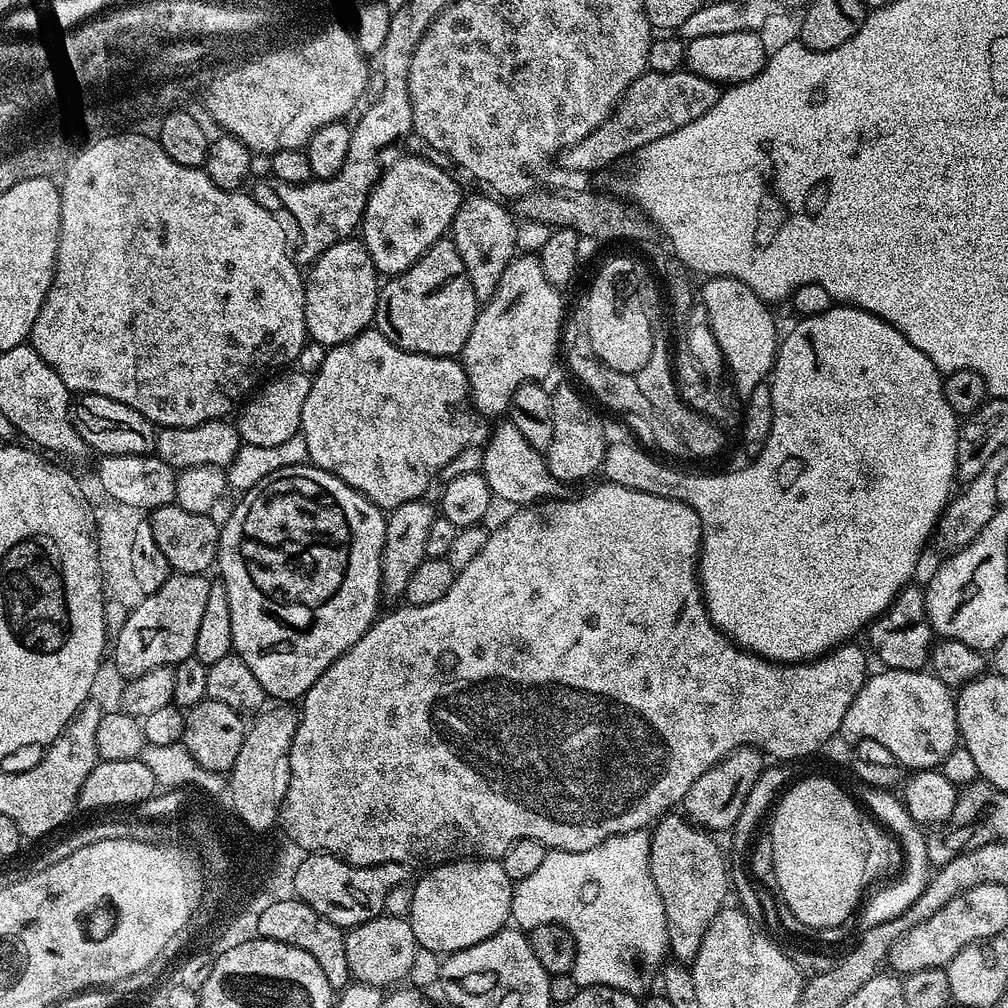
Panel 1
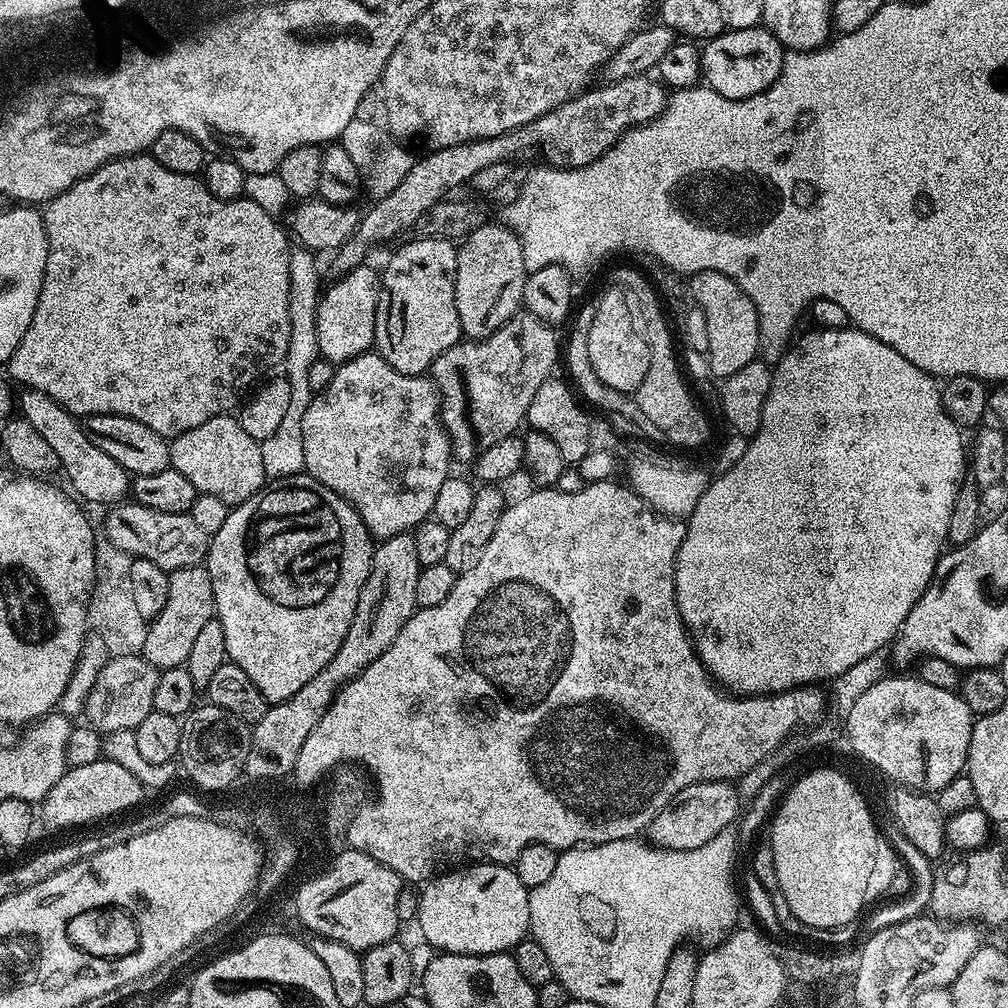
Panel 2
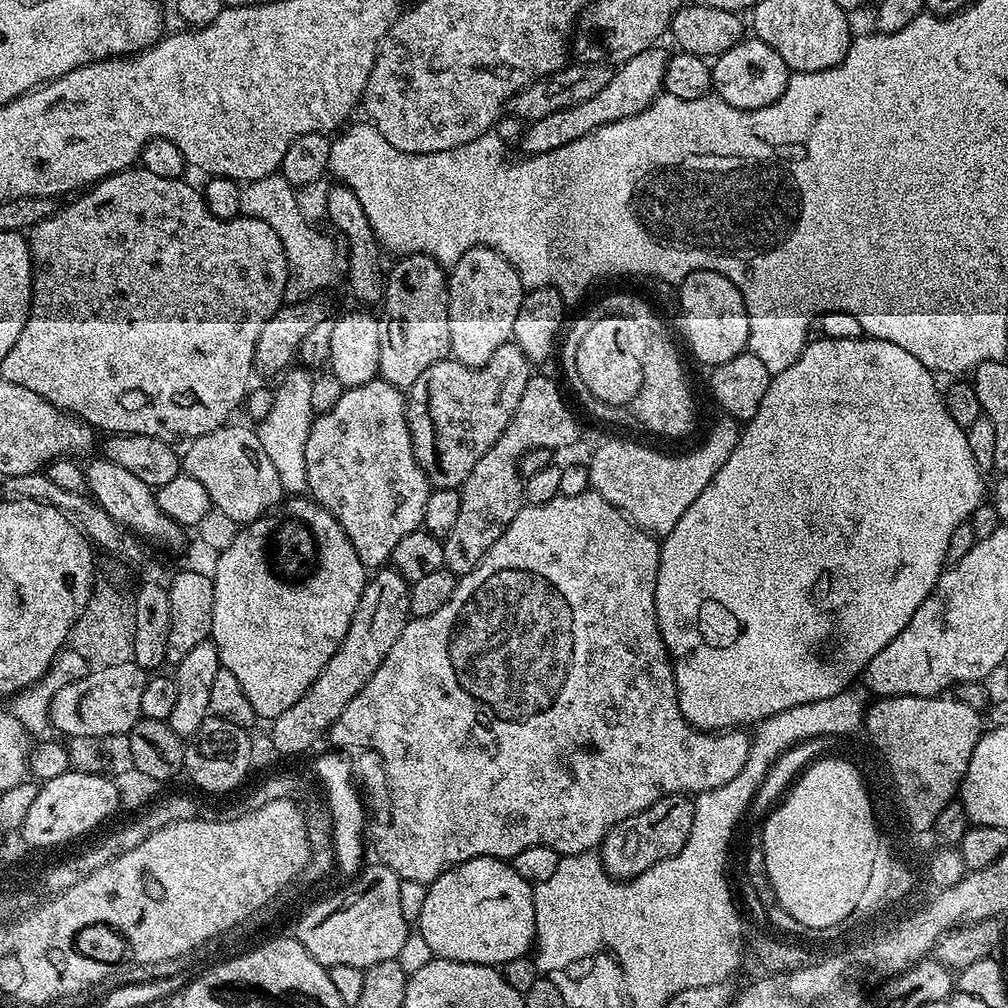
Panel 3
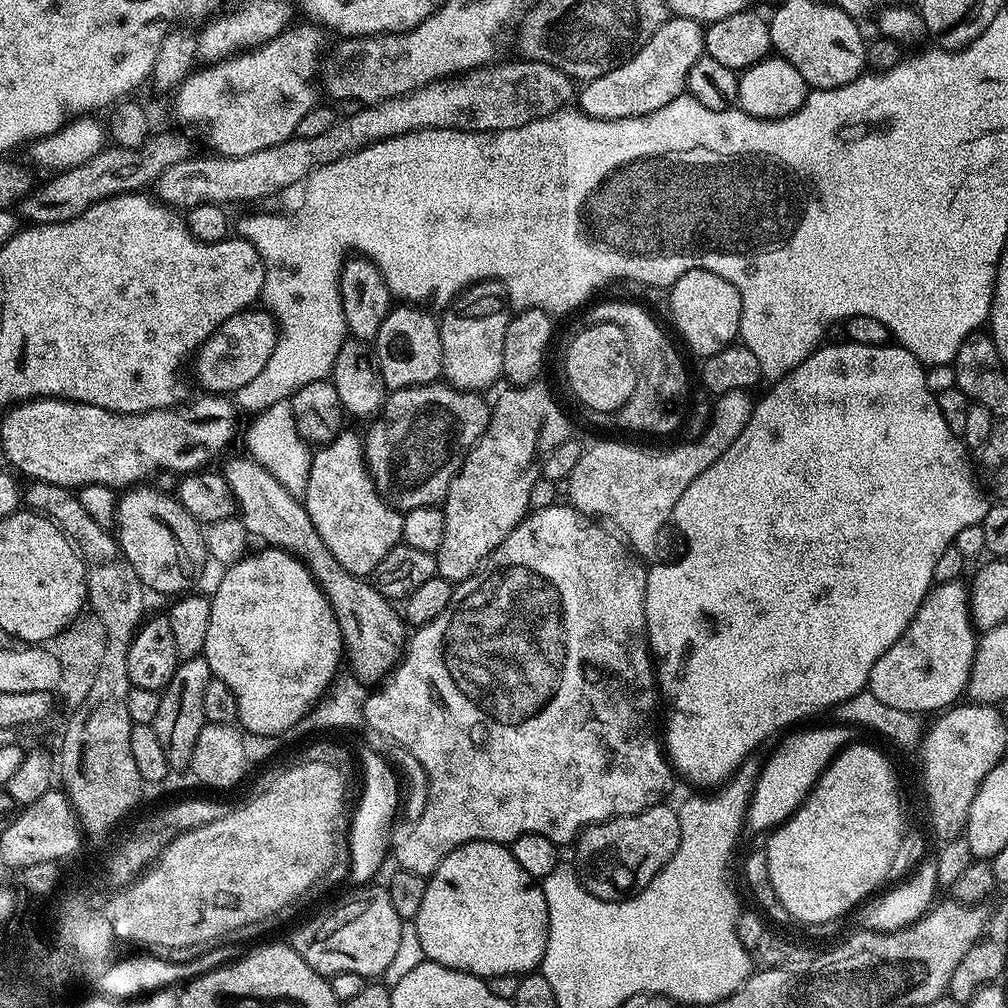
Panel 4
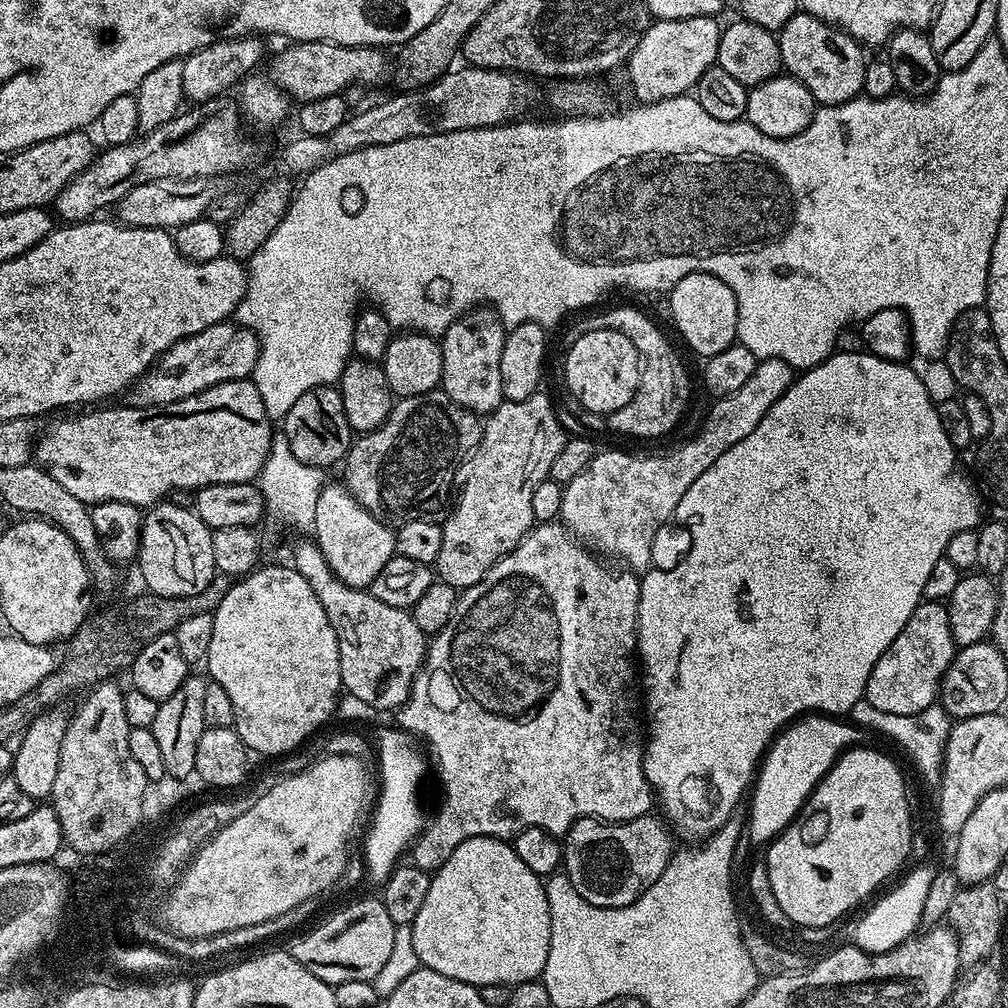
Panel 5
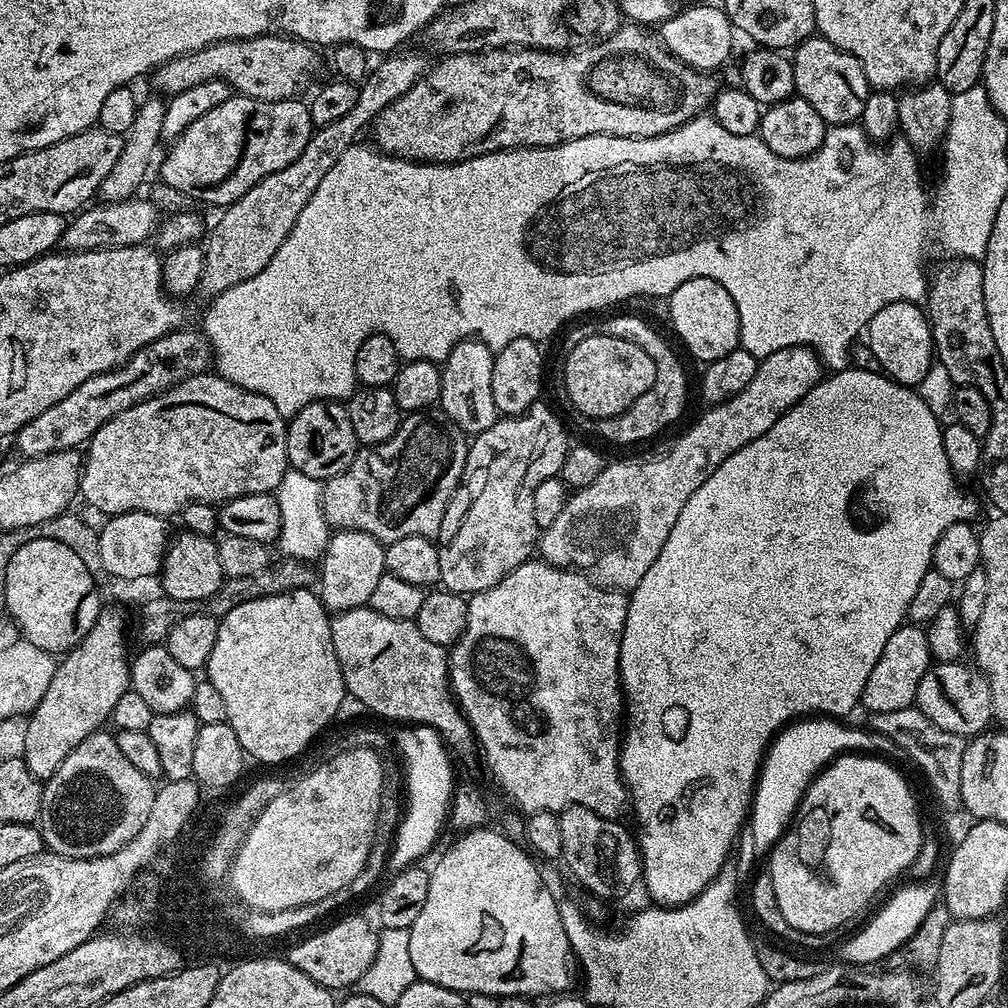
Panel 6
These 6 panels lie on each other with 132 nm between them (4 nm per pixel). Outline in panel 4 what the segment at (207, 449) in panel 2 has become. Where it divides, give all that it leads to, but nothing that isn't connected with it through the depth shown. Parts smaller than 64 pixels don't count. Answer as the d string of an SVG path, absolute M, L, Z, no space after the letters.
M244 454L236 456L225 468L222 468L222 475L230 486L232 497L236 499L240 521L246 526L249 537L256 539L257 536L258 539L264 540L260 542L265 545L283 548L304 561L304 565L311 570L312 577L323 589L336 614L336 621L340 624L340 632L344 636L346 660L347 663L348 660L352 663L353 675L359 677L361 684L365 686L379 685L388 673L400 663L400 658L404 655L406 647L406 631L404 632L406 624L401 613L397 609L396 612L392 609L395 608L393 601L378 594L378 590L372 587L365 577L350 574L340 565L338 558L334 558L334 554L330 554L330 546L326 546L326 542L322 542L322 534L318 534L318 530L309 518L303 503L297 497L292 496L290 490L286 490L286 486L282 486L282 482L278 482L278 478L274 478L274 474L266 471L256 460Z

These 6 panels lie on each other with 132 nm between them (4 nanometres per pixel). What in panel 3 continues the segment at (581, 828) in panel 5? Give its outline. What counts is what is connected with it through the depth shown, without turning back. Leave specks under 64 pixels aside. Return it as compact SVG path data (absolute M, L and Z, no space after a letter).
M687 795L664 796L646 810L618 822L604 835L598 849L604 869L614 880L634 880L650 866L678 854L690 838L696 805Z

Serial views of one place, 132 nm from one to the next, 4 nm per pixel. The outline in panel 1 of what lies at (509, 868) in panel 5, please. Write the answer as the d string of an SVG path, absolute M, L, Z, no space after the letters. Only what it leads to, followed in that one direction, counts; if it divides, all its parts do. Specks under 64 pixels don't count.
M461 858L429 867L425 872L428 873L420 881L415 881L414 906L408 915L419 947L437 954L457 952L490 938L509 923L514 881L506 878L506 870L502 870L499 859Z

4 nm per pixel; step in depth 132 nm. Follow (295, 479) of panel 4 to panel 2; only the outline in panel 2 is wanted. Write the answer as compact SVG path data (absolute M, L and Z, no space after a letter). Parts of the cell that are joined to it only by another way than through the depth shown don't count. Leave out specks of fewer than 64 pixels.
M294 302L290 306L290 342L288 343L288 353L282 361L283 379L287 380L290 386L290 406L286 406L286 418L282 418L282 423L270 438L260 441L262 450L262 466L264 467L265 477L287 478L299 476L304 472L306 462L306 446L302 438L302 422L306 410L310 406L314 393L310 390L310 382L306 382L306 374L310 366L320 356L320 347L316 337L315 323L304 324L304 316L300 313L300 304Z

